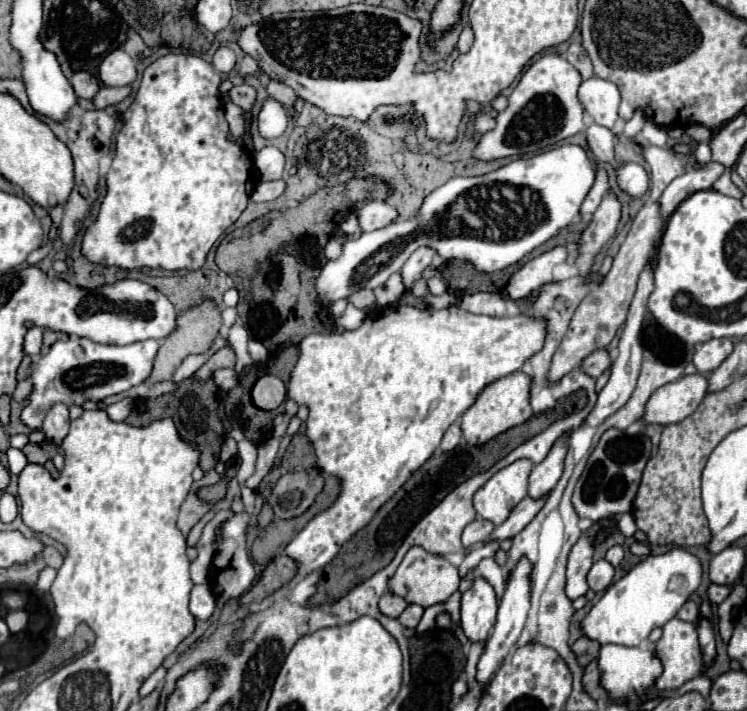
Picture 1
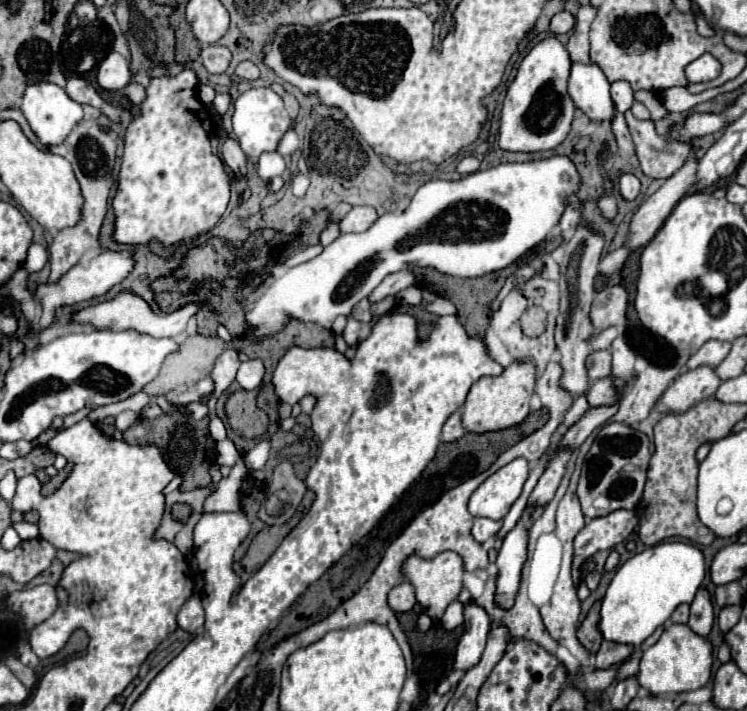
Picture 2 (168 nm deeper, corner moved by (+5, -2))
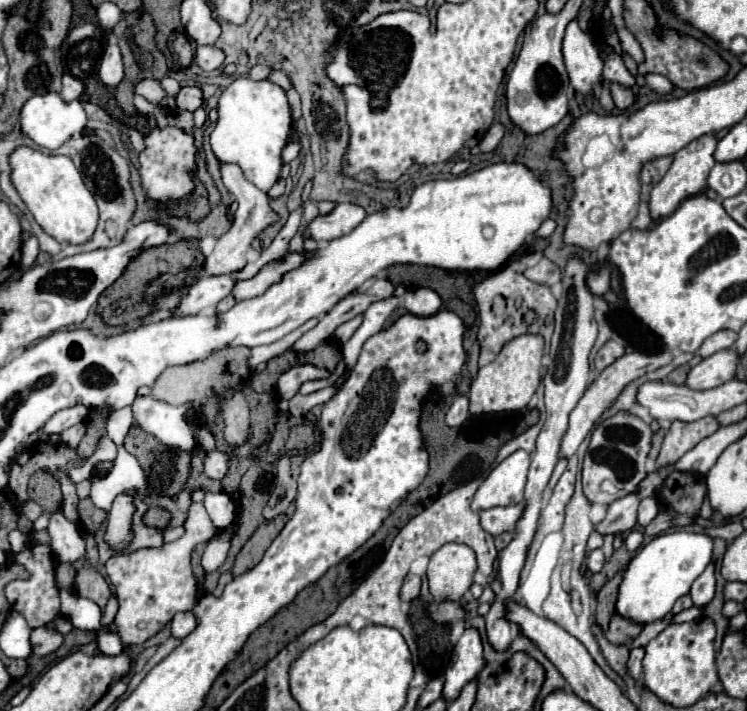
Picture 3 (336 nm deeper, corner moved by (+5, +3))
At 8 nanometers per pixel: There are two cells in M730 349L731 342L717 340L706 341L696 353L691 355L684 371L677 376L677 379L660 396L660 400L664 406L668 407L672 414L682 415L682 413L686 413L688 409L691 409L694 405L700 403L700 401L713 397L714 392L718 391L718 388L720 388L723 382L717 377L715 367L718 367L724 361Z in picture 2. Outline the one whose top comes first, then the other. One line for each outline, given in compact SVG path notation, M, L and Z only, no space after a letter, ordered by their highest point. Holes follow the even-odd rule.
M710 340L706 341L696 353L688 359L685 369L694 370L697 367L707 366L718 367L724 358L728 356L731 349L731 342Z
M712 367L684 369L660 396L660 400L672 414L682 415L700 401L713 397L722 382Z

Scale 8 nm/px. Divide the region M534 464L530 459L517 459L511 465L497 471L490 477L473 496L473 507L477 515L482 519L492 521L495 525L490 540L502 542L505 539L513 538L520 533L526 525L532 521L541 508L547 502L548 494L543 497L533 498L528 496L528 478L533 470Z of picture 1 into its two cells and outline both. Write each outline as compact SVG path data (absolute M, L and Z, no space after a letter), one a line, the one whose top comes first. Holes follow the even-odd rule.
M517 459L497 471L473 496L473 507L482 519L502 525L511 511L528 496L528 478L534 464L530 459Z
M548 494L539 498L524 497L522 501L513 508L509 518L507 518L502 525L495 526L493 533L491 533L490 540L502 542L505 539L515 537L515 535L520 533L522 529L539 514L539 511L541 511L545 502L547 502L547 498Z

